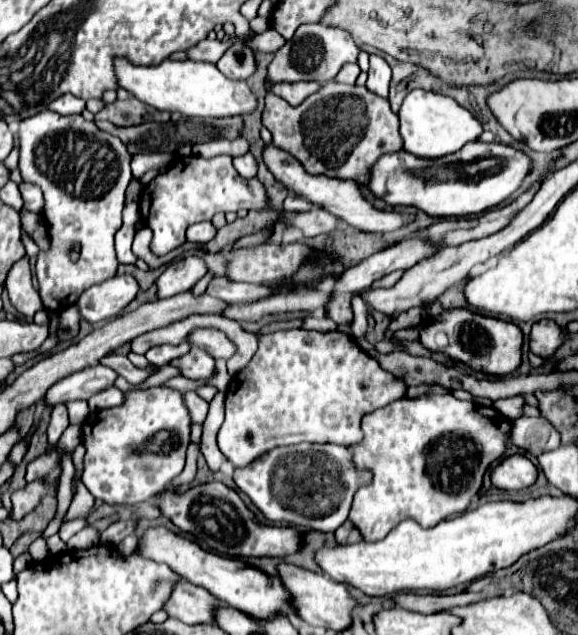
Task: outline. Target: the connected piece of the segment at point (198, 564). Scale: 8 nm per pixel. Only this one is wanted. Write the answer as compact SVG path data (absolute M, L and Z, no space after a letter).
M151 527L145 531L143 539L139 541L137 549L145 559L151 559L155 563L165 563L175 571L179 577L183 575L185 581L207 589L211 595L215 595L219 601L227 603L229 607L235 607L239 611L247 611L247 615L253 615L255 619L267 619L275 613L283 613L287 617L293 617L295 611L289 609L289 595L283 589L281 581L277 577L271 577L243 559L231 559L217 555L213 551L201 549L195 541L173 533L167 527Z

